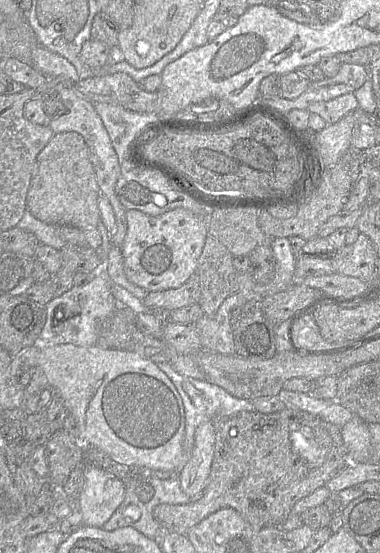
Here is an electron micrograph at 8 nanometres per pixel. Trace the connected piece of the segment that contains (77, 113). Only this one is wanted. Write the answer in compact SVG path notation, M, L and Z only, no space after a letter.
M55 78L49 80L54 84L55 92L60 96L64 106L66 107L66 113L58 118L52 119L49 122L49 126L55 134L73 131L79 133L84 138L89 149L90 159L96 173L96 179L101 195L108 198L115 213L116 230L114 235L111 236L111 242L113 245L121 248L127 234L127 209L122 205L116 194L116 183L122 173L122 166L112 145L109 134L101 117L95 109L95 104L75 90L73 86L73 84L75 84L74 82L66 78Z

